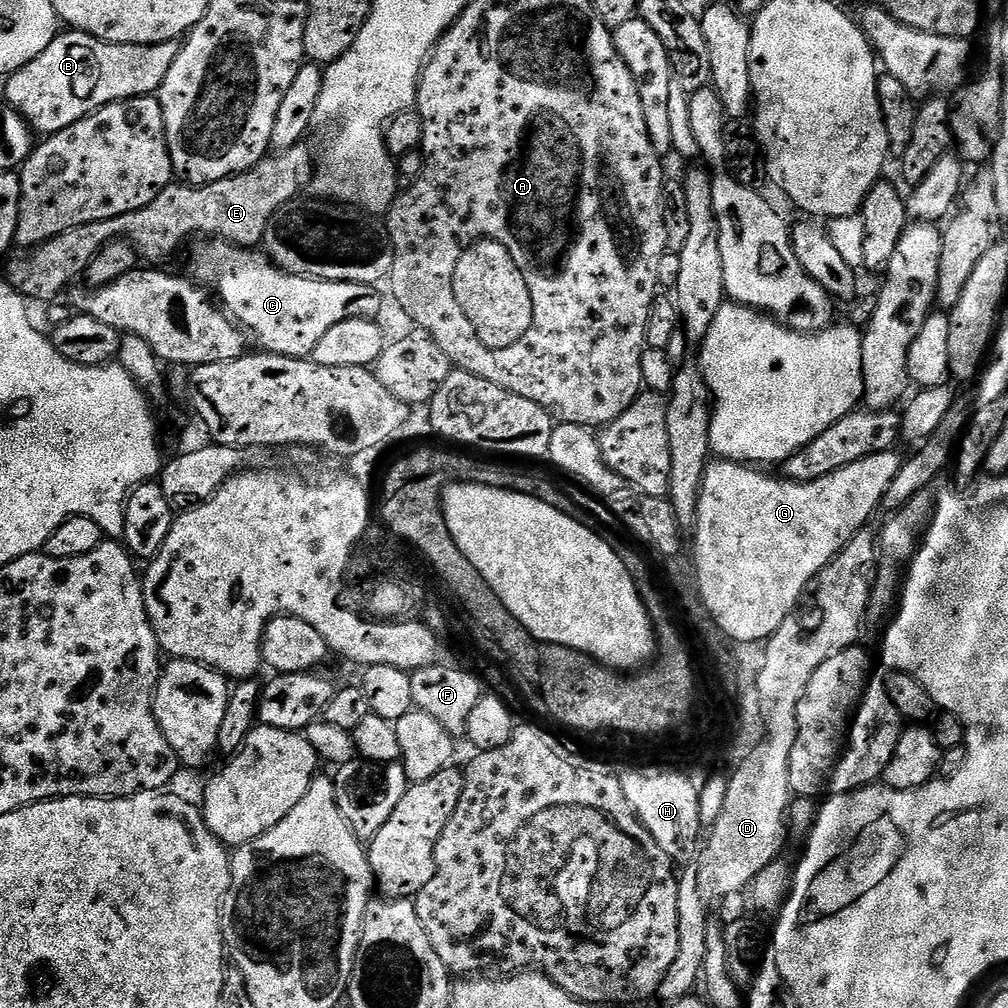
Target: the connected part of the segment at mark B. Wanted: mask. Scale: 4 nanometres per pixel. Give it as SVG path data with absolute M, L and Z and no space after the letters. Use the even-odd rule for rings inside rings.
M64 30L38 58L7 77L3 99L18 109L37 133L50 137L107 104L159 93L180 49L175 40L165 44L108 44L85 32Z

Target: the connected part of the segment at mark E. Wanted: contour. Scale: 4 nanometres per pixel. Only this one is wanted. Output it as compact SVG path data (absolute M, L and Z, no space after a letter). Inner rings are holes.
M301 142L285 152L269 154L249 172L239 172L237 176L222 178L213 184L189 186L173 182L154 198L154 202L150 202L150 206L142 206L142 210L106 218L102 222L86 222L86 226L74 226L42 242L27 254L20 254L24 256L13 255L2 272L3 279L29 301L52 302L63 297L60 295L64 288L71 289L71 284L83 277L98 250L111 240L127 240L148 262L170 259L193 238L219 238L230 244L239 244L241 248L259 245L272 215L285 204L293 203L299 197L296 195L309 187L314 175L314 152L312 156L306 145Z

